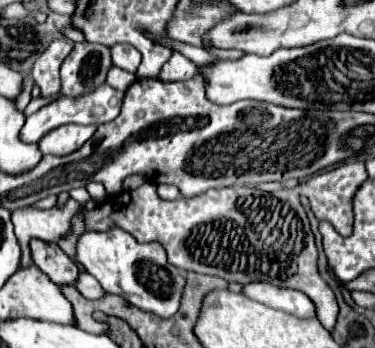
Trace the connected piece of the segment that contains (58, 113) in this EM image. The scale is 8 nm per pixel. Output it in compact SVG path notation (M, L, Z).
M101 83L97 89L93 89L91 93L85 93L81 97L61 97L45 107L41 107L37 113L33 113L31 117L25 119L25 125L19 133L19 139L23 143L37 143L45 133L49 133L51 129L59 127L59 125L67 125L67 123L79 123L79 125L99 125L99 123L107 123L113 121L119 115L121 103L123 103L123 91L113 89L107 83Z

